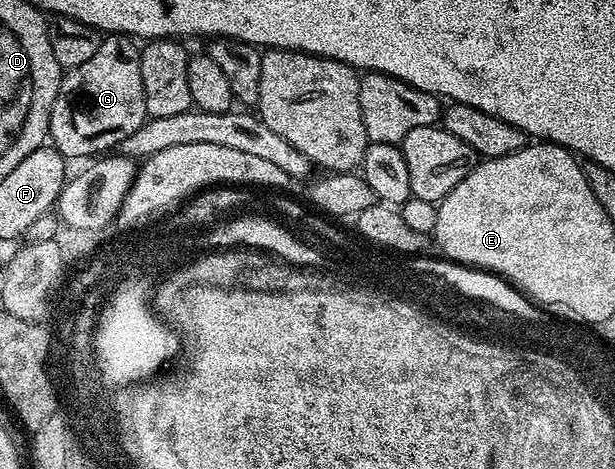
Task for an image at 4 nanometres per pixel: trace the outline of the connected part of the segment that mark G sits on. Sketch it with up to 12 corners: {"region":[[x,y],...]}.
{"region":[[105,35],[62,76],[62,157],[116,150],[146,121],[134,38]]}

